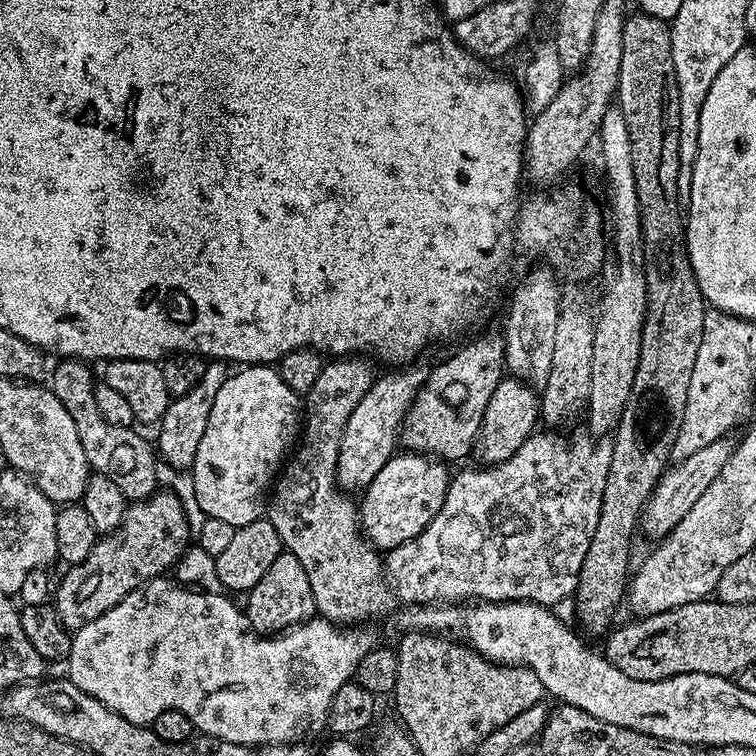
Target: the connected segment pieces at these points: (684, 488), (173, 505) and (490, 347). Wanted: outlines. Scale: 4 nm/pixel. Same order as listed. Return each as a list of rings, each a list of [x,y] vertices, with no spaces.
[[[723,438],[711,442],[704,449],[691,454],[690,457],[673,463],[660,476],[660,481],[656,483],[656,489],[652,491],[652,497],[648,500],[642,513],[642,528],[645,528],[650,535],[656,536],[655,538],[663,538],[672,533],[674,526],[678,526],[678,522],[682,522],[682,518],[690,514],[690,506],[694,506],[694,502],[702,498],[706,486],[710,486],[710,482],[718,478],[722,466],[726,466],[734,447],[733,441],[729,440]]]
[[[157,490],[144,500],[129,503],[120,525],[114,531],[101,535],[90,550],[90,554],[86,554],[86,558],[82,562],[71,565],[67,569],[68,573],[61,578],[60,585],[57,588],[55,585],[54,607],[65,628],[69,630],[81,628],[86,622],[90,622],[104,614],[106,610],[110,610],[110,606],[122,602],[122,598],[126,598],[126,594],[147,584],[149,580],[163,577],[167,573],[164,571],[167,568],[169,571],[183,555],[186,545],[189,543],[188,535],[190,535],[190,529],[184,517],[184,511],[178,498],[174,498],[172,492]]]
[[[499,331],[478,337],[476,344],[466,345],[436,369],[433,367],[400,428],[400,444],[407,451],[431,454],[445,462],[471,453],[480,435],[486,406],[490,406],[490,394],[494,394],[504,371],[504,338]]]

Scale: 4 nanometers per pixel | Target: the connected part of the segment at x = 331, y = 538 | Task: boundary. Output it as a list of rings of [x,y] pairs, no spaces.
[[[353,354],[347,358],[332,358],[325,363],[322,374],[318,374],[314,386],[310,386],[308,394],[303,397],[302,431],[299,433],[298,443],[290,459],[283,465],[266,504],[266,518],[274,526],[281,545],[287,552],[294,554],[298,562],[302,562],[302,570],[306,570],[306,578],[310,578],[310,590],[314,590],[317,613],[337,626],[372,622],[368,620],[386,615],[398,604],[396,593],[386,575],[385,561],[381,553],[369,544],[360,527],[357,501],[351,500],[348,497],[351,495],[336,483],[338,450],[342,434],[346,430],[346,422],[354,406],[362,400],[366,390],[370,390],[374,379],[374,371],[372,372],[367,362],[369,363],[367,359]]]

